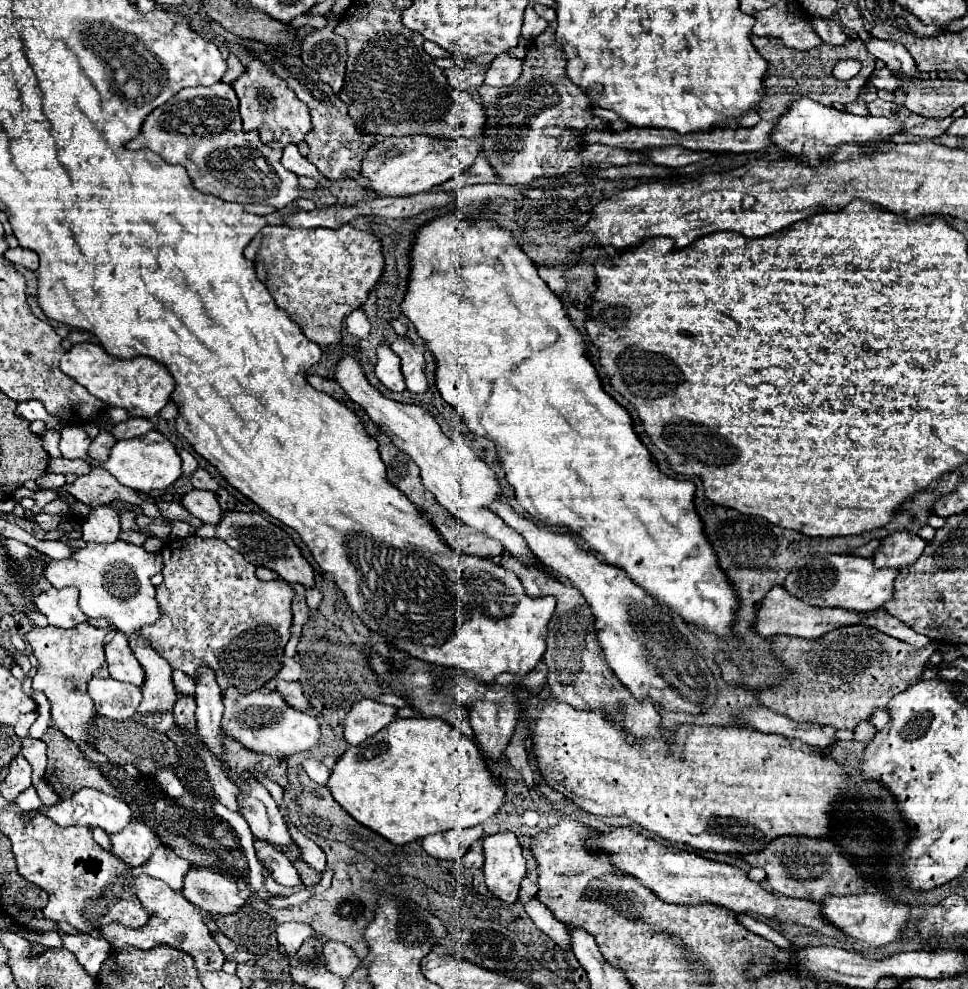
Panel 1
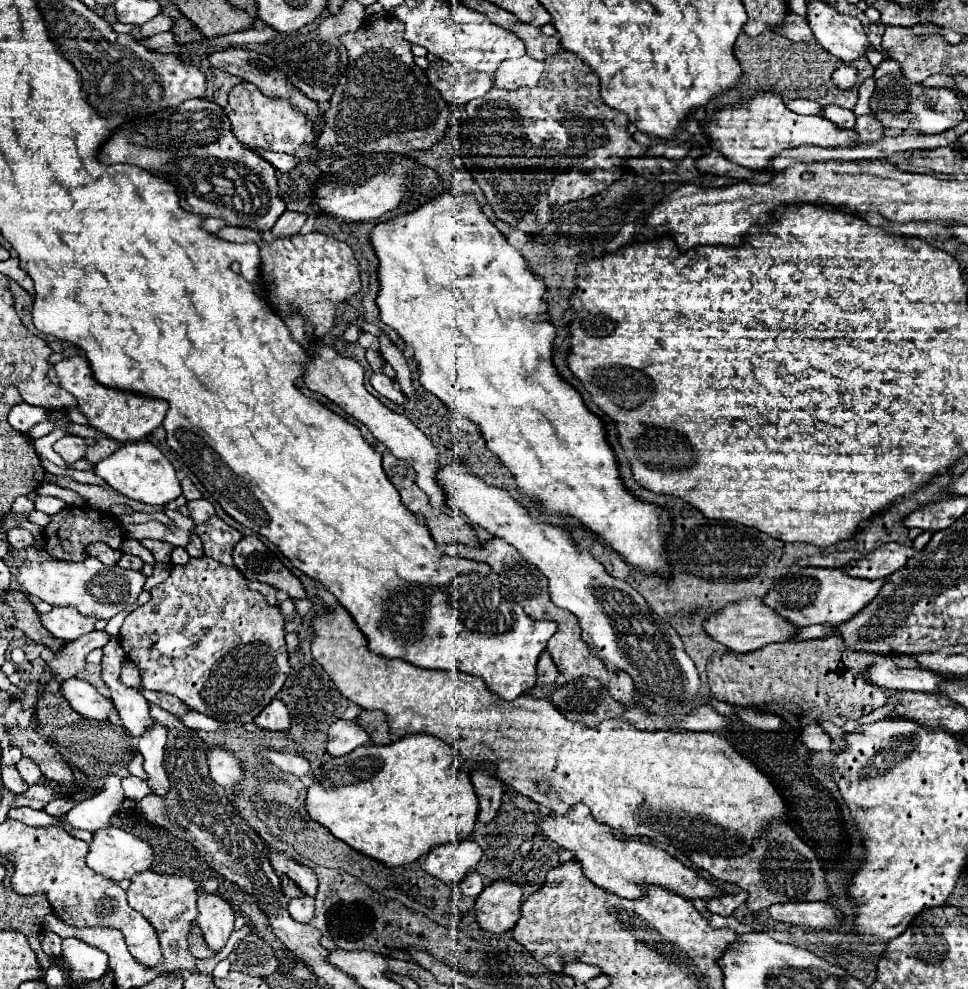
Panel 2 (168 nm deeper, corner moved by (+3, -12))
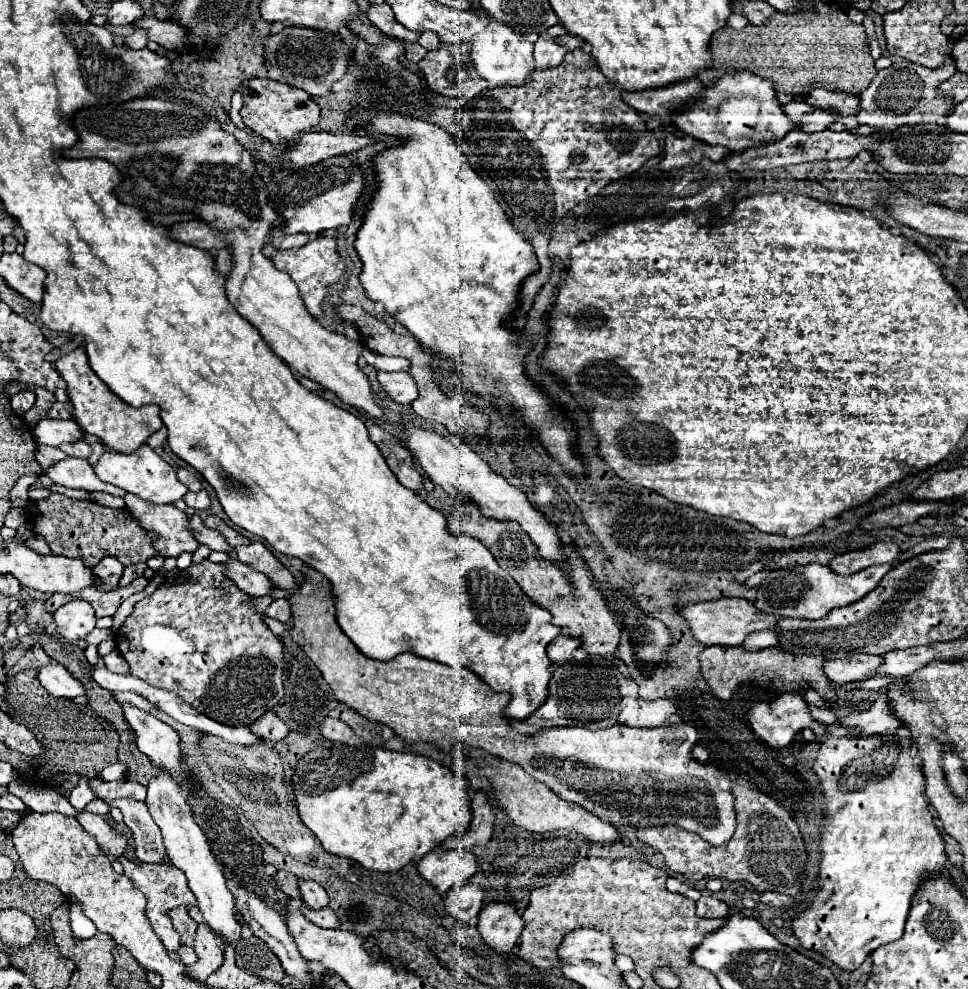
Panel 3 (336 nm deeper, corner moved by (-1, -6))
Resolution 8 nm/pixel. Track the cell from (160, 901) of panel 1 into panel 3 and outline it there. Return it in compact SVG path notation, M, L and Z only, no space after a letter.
M122 857L120 863L124 865L124 875L128 879L132 879L132 883L146 895L146 915L152 923L152 929L158 933L158 937L162 939L164 947L170 953L176 953L180 949L180 933L174 929L172 919L170 919L170 911L176 907L196 907L196 897L192 895L188 883L186 883L186 875L166 863L142 863L142 861L132 861L128 857Z

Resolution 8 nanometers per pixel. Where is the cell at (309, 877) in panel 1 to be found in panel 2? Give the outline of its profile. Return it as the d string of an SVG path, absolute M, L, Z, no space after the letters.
M280 875L280 883L282 883L282 893L284 893L288 899L304 897L304 893L300 893L300 889L296 889L296 883L292 883L286 875Z

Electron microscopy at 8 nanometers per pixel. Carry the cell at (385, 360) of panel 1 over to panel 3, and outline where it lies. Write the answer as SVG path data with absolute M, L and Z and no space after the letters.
M378 371L378 381L380 385L384 387L384 391L396 401L396 403L412 403L416 397L418 397L418 389L416 389L416 383L414 379L400 371L400 373L384 373L384 371Z

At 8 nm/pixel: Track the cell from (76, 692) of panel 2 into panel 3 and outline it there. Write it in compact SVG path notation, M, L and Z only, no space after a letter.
M50 663L38 671L38 681L44 685L44 689L62 699L74 699L84 695L84 685L60 663Z

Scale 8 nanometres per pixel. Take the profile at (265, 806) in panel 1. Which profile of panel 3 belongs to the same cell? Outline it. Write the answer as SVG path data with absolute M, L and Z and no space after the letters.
M310 879L300 881L300 893L302 893L302 901L312 909L320 909L328 905L328 893L316 881Z

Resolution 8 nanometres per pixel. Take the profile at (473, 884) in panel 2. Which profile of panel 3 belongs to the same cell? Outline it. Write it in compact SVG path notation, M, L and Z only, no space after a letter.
M464 883L444 895L448 911L462 923L474 923L480 907L484 905L484 887L476 883Z

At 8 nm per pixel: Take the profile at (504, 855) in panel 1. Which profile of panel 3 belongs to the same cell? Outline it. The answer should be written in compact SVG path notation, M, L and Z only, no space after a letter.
M488 901L478 913L478 931L496 951L512 951L524 929L524 919L510 901Z

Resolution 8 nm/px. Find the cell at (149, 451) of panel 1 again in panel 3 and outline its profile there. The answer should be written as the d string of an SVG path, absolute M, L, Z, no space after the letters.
M148 445L138 447L138 451L134 453L118 453L118 451L104 451L98 465L94 467L96 475L106 481L112 483L120 489L124 489L126 493L134 493L136 497L150 501L150 503L174 503L178 499L182 499L186 495L186 485L182 485L176 477L176 469L170 467L160 455L156 455Z

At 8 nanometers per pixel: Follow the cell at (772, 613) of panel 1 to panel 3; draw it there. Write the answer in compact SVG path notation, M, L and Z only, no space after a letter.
M724 597L724 599L718 599L718 601L686 605L686 607L682 607L682 615L688 621L694 637L702 645L728 645L728 647L742 645L750 633L774 629L776 623L778 623L776 615L766 615L752 601L738 599L738 597Z

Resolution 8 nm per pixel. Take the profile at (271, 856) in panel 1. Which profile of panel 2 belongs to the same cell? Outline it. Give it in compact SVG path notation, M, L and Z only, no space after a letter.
M290 899L288 909L294 921L310 923L314 917L314 899Z

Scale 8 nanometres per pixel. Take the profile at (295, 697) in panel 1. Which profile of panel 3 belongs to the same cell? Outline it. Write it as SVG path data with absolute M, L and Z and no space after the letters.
M268 711L264 717L260 717L256 723L252 723L250 729L258 737L264 735L266 741L282 741L288 735L288 727L282 723L282 719L278 719L276 711Z

